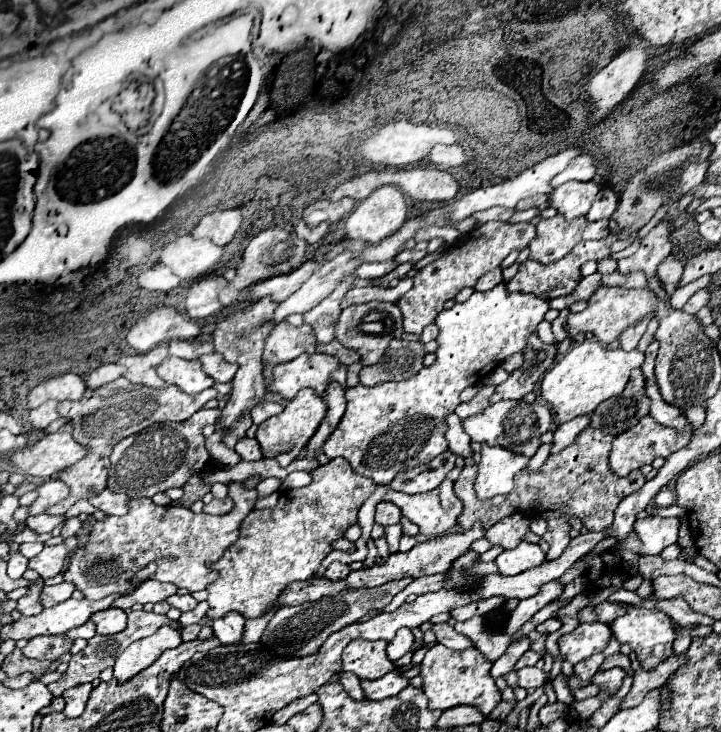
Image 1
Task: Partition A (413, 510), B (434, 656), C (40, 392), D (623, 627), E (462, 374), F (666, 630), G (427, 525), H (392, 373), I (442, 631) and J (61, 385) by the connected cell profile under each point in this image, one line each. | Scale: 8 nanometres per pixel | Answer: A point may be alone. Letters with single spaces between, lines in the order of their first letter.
A G
B
C J
D F
E
H
I

